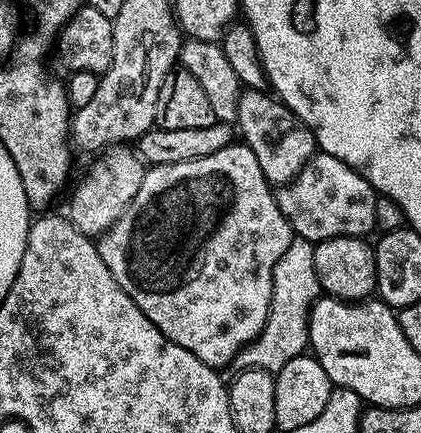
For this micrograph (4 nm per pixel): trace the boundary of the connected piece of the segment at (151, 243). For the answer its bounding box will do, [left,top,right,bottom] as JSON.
[96,143,294,371]

